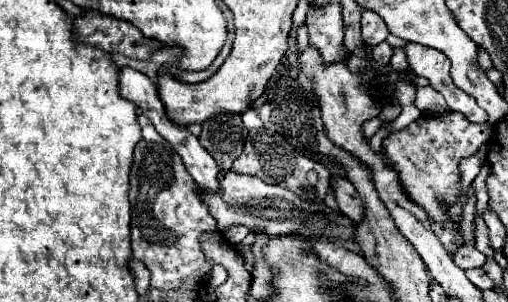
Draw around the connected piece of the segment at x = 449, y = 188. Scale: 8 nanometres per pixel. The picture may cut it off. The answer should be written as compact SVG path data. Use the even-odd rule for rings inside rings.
M445 113L445 115L423 115L413 121L403 131L391 133L383 139L385 155L391 167L399 173L399 179L407 191L407 195L427 211L435 221L445 223L451 221L449 213L443 211L441 203L451 203L459 195L459 161L475 155L491 137L491 125L471 123L461 113Z

